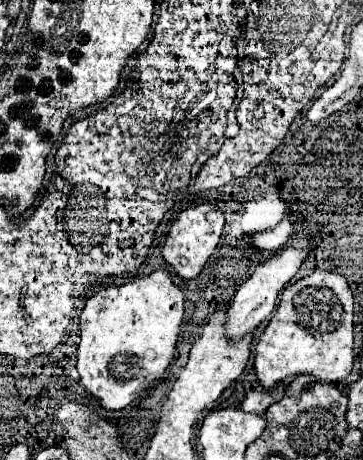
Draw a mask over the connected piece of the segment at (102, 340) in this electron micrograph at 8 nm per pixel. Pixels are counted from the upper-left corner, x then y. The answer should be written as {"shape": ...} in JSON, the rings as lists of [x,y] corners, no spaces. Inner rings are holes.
{"shape":[[[154,271],[148,277],[130,281],[120,287],[108,287],[98,291],[88,299],[86,307],[80,315],[80,345],[78,345],[78,373],[80,383],[88,393],[92,393],[100,405],[108,411],[120,411],[134,397],[148,389],[154,381],[162,377],[166,367],[170,365],[178,341],[178,331],[184,315],[184,293],[172,283],[168,271]]]}

